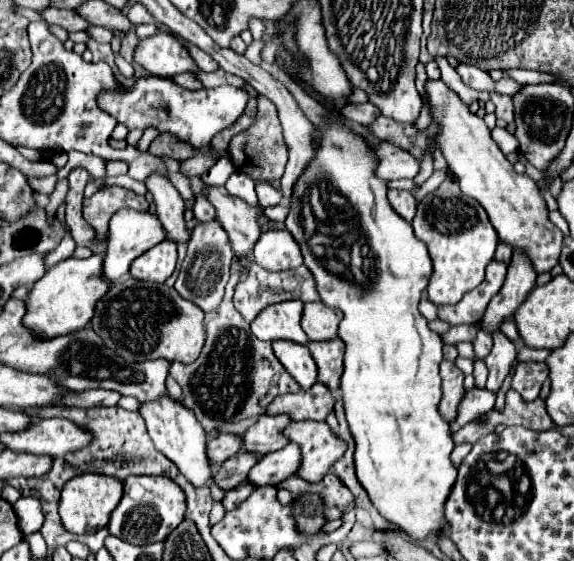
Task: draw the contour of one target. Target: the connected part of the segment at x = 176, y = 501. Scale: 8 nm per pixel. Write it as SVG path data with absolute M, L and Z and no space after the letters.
M129 476L123 480L123 498L111 514L109 534L129 542L129 544L149 544L163 542L173 528L177 528L185 518L185 492L165 476Z

